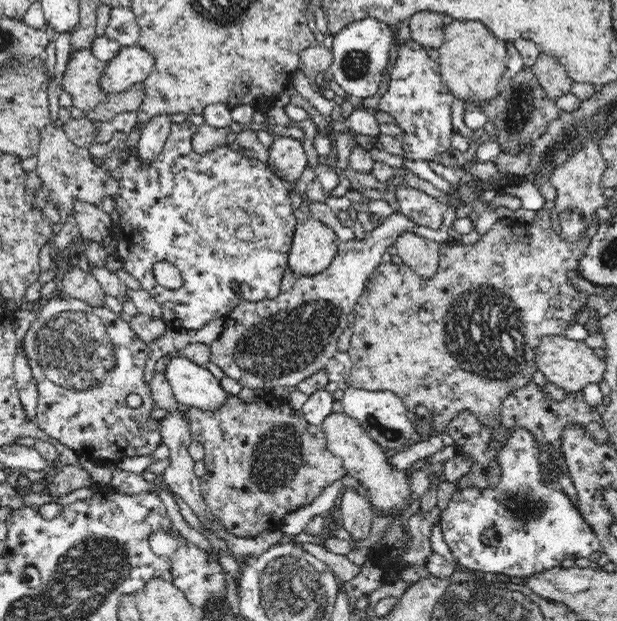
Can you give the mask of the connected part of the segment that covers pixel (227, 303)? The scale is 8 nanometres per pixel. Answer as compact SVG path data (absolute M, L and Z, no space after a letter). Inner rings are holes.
M187 120L182 123L172 124L163 150L151 161L148 167L141 167L136 151L133 151L132 155L128 157L126 154L124 156L124 163L120 166L120 171L123 172L122 179L120 180L117 195L114 198L117 208L123 212L121 222L114 227L121 236L124 270L133 275L141 283L141 289L149 291L149 294L159 303L162 310L162 318L168 323L169 328L185 331L199 330L199 328L208 325L212 320L222 319L230 310L239 306L241 300L259 302L259 300L263 299L277 298L277 295L280 293L282 279L288 270L287 256L289 255L294 231L298 224L295 216L293 216L294 211L291 208L292 201L289 198L289 190L283 184L283 180L268 169L265 162L260 161L257 157L249 158L243 156L239 151L233 151L230 146L219 147L211 152L200 155L193 150L193 145L191 144L191 138L197 132L197 127ZM159 260L168 260L177 266L177 269L181 271L181 277L183 277L184 281L182 288L179 288L179 290L166 290L156 282L153 268L155 262L159 262ZM236 283L239 285L239 290L234 290Z

